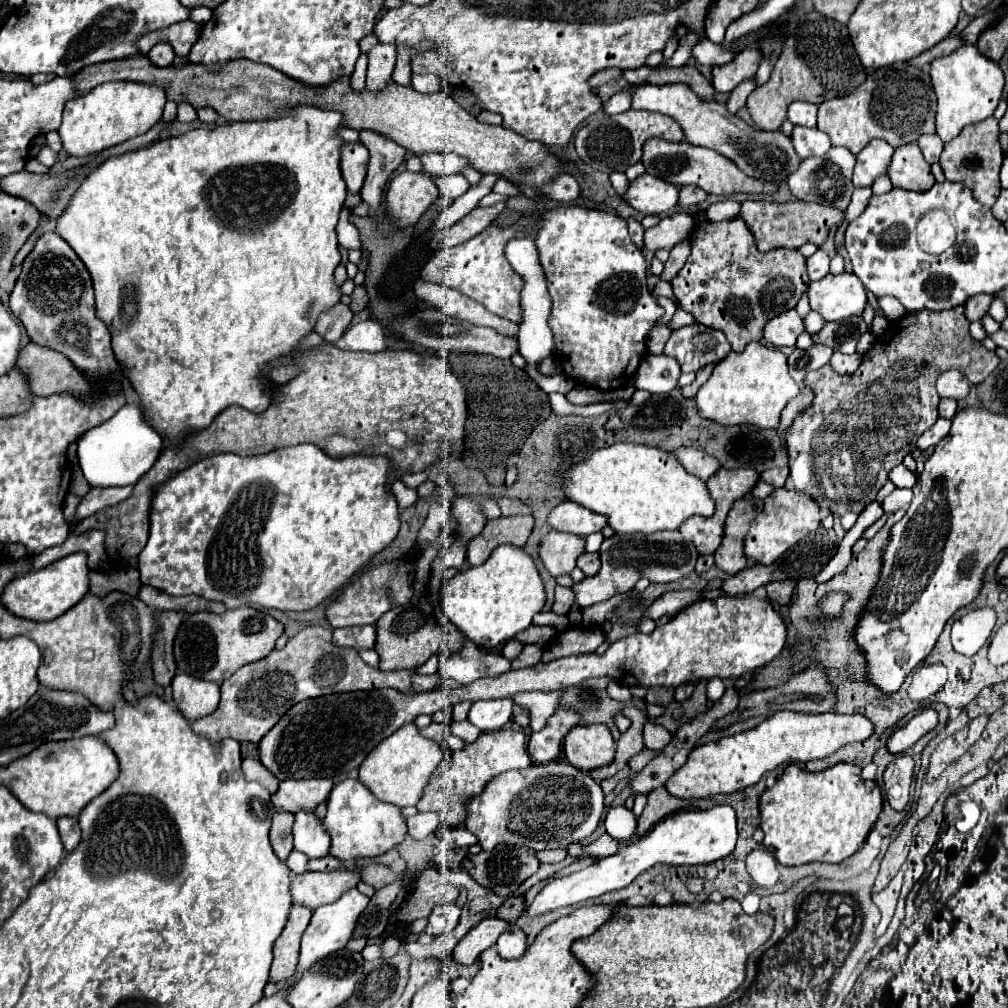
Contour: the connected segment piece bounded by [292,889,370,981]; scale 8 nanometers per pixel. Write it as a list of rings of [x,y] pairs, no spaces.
[[[350,889],[350,891],[342,893],[342,897],[338,901],[328,903],[328,905],[320,905],[318,909],[314,909],[312,921],[306,927],[304,935],[302,935],[302,951],[300,951],[298,973],[296,973],[296,977],[292,981],[296,981],[300,977],[300,971],[302,969],[308,969],[314,961],[326,957],[332,951],[342,949],[350,941],[352,931],[354,931],[354,925],[358,921],[358,915],[362,913],[362,909],[366,909],[366,901],[370,901],[366,895],[362,895],[358,889]]]

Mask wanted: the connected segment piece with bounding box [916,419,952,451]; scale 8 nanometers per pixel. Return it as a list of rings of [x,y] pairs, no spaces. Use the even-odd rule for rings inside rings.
[[[938,419],[928,431],[924,431],[920,437],[918,437],[918,441],[916,441],[916,447],[918,449],[928,449],[928,447],[932,447],[932,445],[936,445],[938,441],[942,441],[946,435],[948,435],[948,431],[950,431],[950,421],[948,419]]]

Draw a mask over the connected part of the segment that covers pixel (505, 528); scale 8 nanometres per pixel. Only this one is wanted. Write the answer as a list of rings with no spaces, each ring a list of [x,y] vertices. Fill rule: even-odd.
[[[514,515],[514,517],[498,517],[490,519],[484,527],[484,531],[474,537],[468,543],[468,563],[470,565],[482,565],[490,553],[498,545],[516,545],[524,547],[526,539],[530,537],[534,527],[534,517],[532,515]]]

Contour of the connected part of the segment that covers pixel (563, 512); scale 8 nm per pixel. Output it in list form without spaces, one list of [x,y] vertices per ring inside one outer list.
[[[570,501],[558,503],[548,515],[548,525],[554,531],[564,531],[580,537],[600,531],[606,523],[606,517],[602,517],[600,513],[590,513],[590,509],[582,509],[580,505],[574,505]]]

